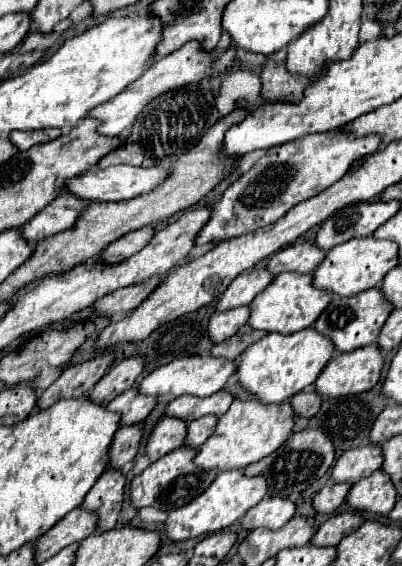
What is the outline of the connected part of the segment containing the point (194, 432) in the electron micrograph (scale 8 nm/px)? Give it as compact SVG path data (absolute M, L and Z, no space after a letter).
M209 415L209 417L201 417L201 419L195 419L187 425L187 435L185 435L185 445L187 447L201 447L205 443L205 439L213 433L215 429L215 423L217 423L217 417Z

